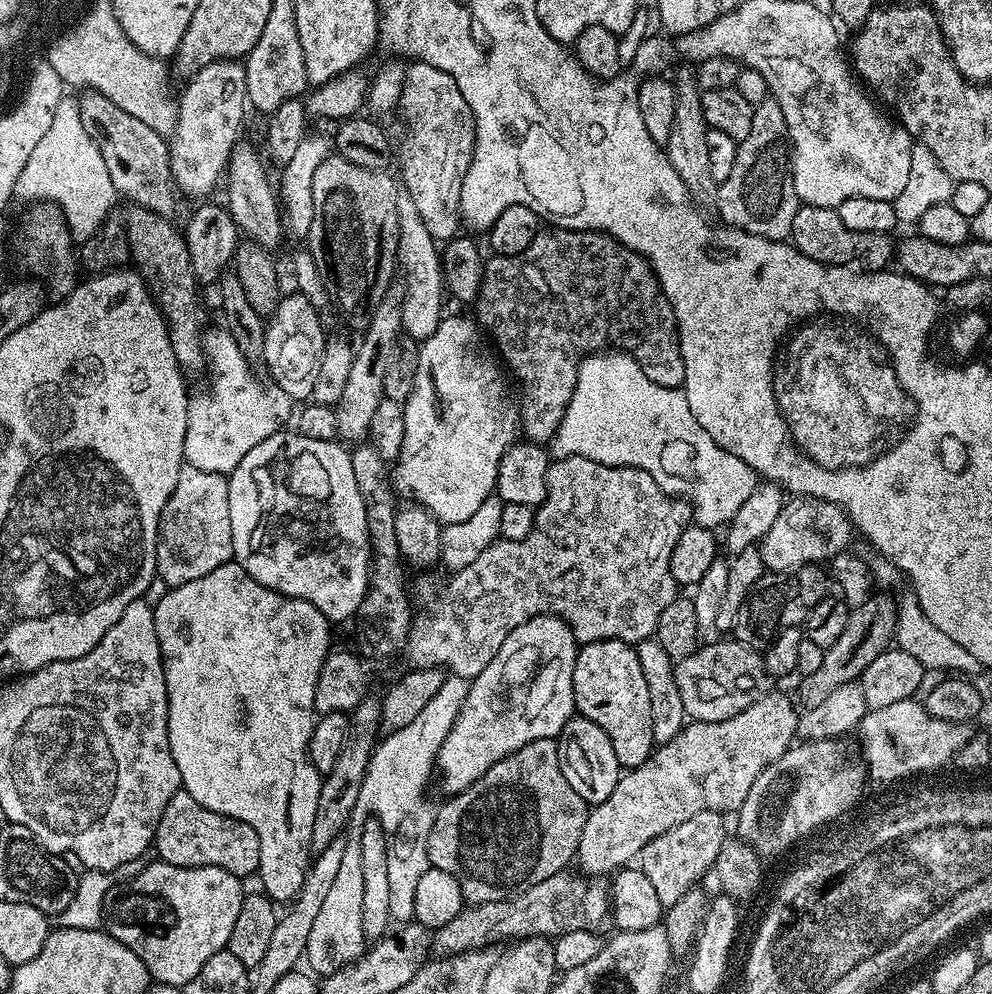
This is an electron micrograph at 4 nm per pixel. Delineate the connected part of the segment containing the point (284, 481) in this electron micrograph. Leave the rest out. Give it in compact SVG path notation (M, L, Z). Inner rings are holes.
M281 430L275 432L270 438L266 438L266 442L258 442L258 446L254 446L254 450L250 450L250 454L246 454L246 458L242 458L242 462L238 462L236 469L228 476L228 489L230 490L230 534L232 535L232 554L235 563L240 564L242 570L246 570L246 574L250 574L250 578L262 582L262 586L290 598L302 598L306 602L318 606L318 610L322 610L322 614L329 622L348 619L351 621L360 608L362 598L368 589L368 573L372 563L372 541L368 538L366 506L362 502L362 494L358 490L358 482L354 478L351 451L336 440L318 442L314 438L301 436L295 430Z

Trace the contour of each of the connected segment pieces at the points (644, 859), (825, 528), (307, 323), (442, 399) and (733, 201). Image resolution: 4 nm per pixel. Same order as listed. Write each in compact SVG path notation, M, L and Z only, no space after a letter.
M699 812L686 822L675 824L666 834L658 834L640 851L638 866L650 878L654 891L658 893L658 902L665 906L678 902L680 896L697 887L704 875L713 871L713 864L718 858L718 850L726 837L725 817L718 812Z
M792 498L785 503L774 526L765 534L763 540L758 544L760 557L765 569L772 574L787 574L796 571L797 568L804 568L807 564L819 565L820 560L831 561L833 557L843 553L848 547L848 539L854 536L854 529L848 515L836 504L825 500L813 500L811 498Z
M295 290L281 295L278 306L271 316L267 317L264 330L264 355L262 364L268 367L272 375L271 383L281 388L294 402L309 399L314 390L314 382L318 382L318 366L322 366L322 354L326 343L324 324L321 313L310 306L302 293Z
M445 315L441 319L440 325L434 330L434 334L430 334L419 345L420 352L417 351L415 353L416 373L414 374L414 386L412 387L410 398L403 403L404 417L406 418L406 434L402 434L402 450L394 461L394 467L390 472L390 480L394 485L395 491L401 497L404 495L404 498L407 498L409 501L421 504L427 512L432 513L434 519L440 521L441 525L466 522L466 518L470 518L470 514L474 514L474 510L478 510L478 506L482 506L482 502L486 502L486 498L495 493L498 466L502 462L502 454L506 454L506 450L511 444L517 443L518 433L520 432L520 410L517 397L514 395L513 385L510 383L497 353L489 347L486 340L486 345L484 345L483 339L485 340L485 337L482 335L482 329L475 319L469 318L467 320L464 316Z
M773 98L753 107L750 134L739 141L734 166L726 182L718 185L715 204L720 211L719 219L729 228L754 234L762 240L784 242L791 237L794 214L800 209L801 201L792 177L786 118Z

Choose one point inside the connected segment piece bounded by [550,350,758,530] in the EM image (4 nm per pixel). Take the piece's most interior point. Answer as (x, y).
(616, 416)

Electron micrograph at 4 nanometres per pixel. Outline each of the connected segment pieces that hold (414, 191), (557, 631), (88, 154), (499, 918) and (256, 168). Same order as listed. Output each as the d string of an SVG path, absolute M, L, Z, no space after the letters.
M412 62L404 71L402 94L398 105L398 116L404 119L404 141L398 144L398 164L400 160L400 176L403 191L411 195L418 210L418 218L429 230L437 242L447 242L461 231L460 199L462 198L462 182L466 172L470 170L470 162L474 154L476 127L474 114L470 106L466 106L466 98L462 98L462 90L458 90L458 82L446 70L438 70L429 64Z
M535 616L530 618L530 622L522 622L522 626L510 630L500 650L494 654L494 658L490 658L486 670L482 670L482 674L469 683L466 702L462 702L462 710L436 755L435 771L438 780L440 776L445 793L455 794L466 790L475 780L482 778L482 774L486 774L494 762L522 750L522 746L530 742L559 737L566 722L576 712L574 662L577 651L578 645L570 626L556 616Z
M66 96L58 104L49 129L37 143L25 169L18 176L13 199L17 203L24 203L24 206L48 201L60 207L73 241L81 245L102 227L104 220L113 211L112 206L117 198L118 193L107 173L102 152L83 129L79 103Z
M565 870L538 882L538 886L530 886L524 892L515 892L498 902L485 904L468 904L458 914L454 914L451 922L446 926L435 929L434 948L440 956L457 956L463 952L473 952L479 948L491 949L492 944L500 944L503 940L515 942L529 936L547 936L555 938L562 934L570 934L574 930L596 932L603 926L604 920L610 916L610 884L607 879L599 876L577 874L575 871Z
M238 142L228 159L226 169L226 184L228 180L228 200L226 207L231 214L237 229L247 236L247 239L260 244L269 250L276 247L286 237L285 221L282 219L282 210L278 205L278 194L274 189L274 182L268 178L268 172L264 169L265 157L252 144Z

